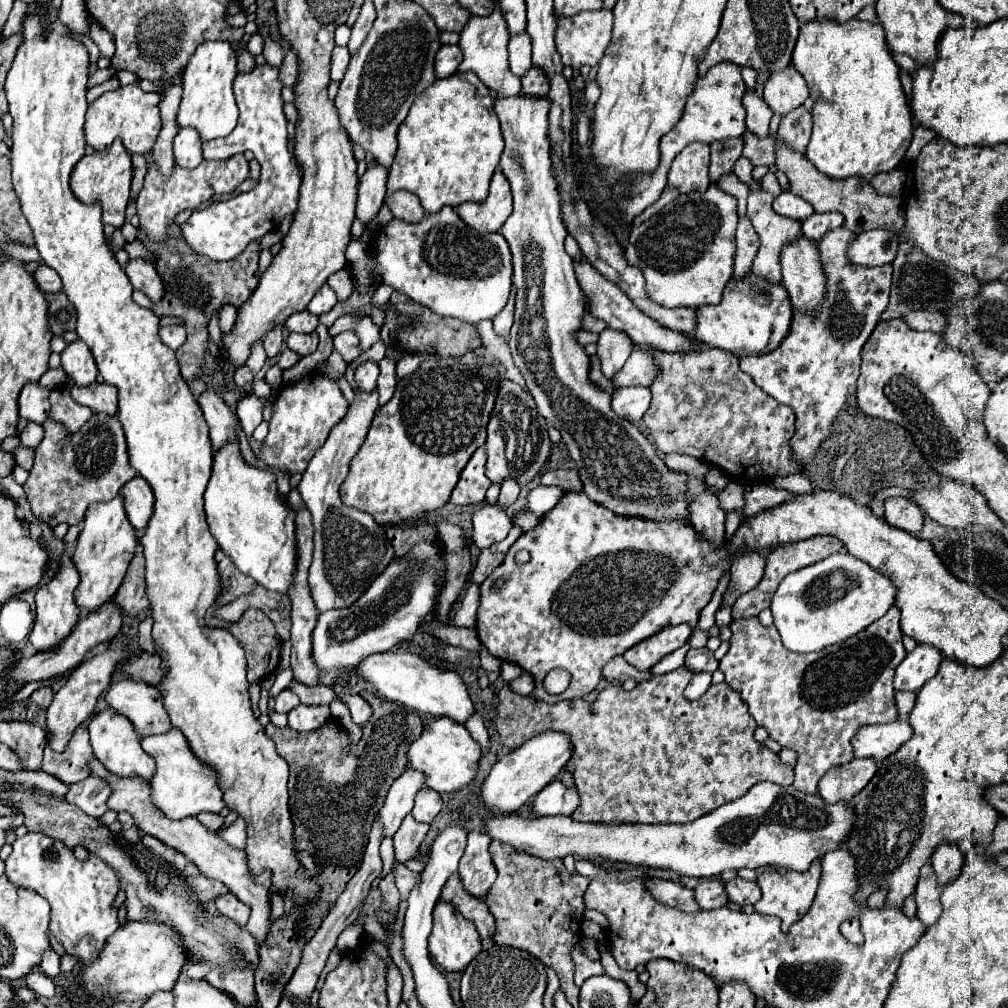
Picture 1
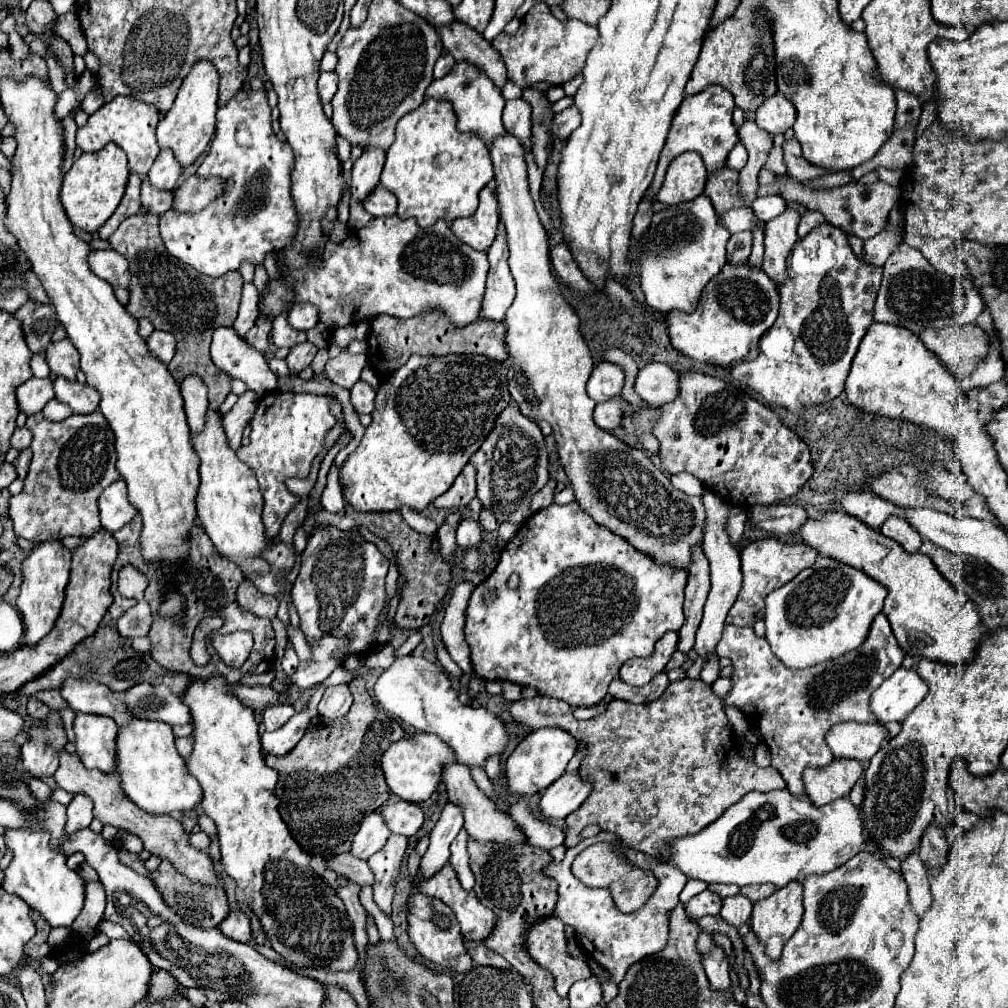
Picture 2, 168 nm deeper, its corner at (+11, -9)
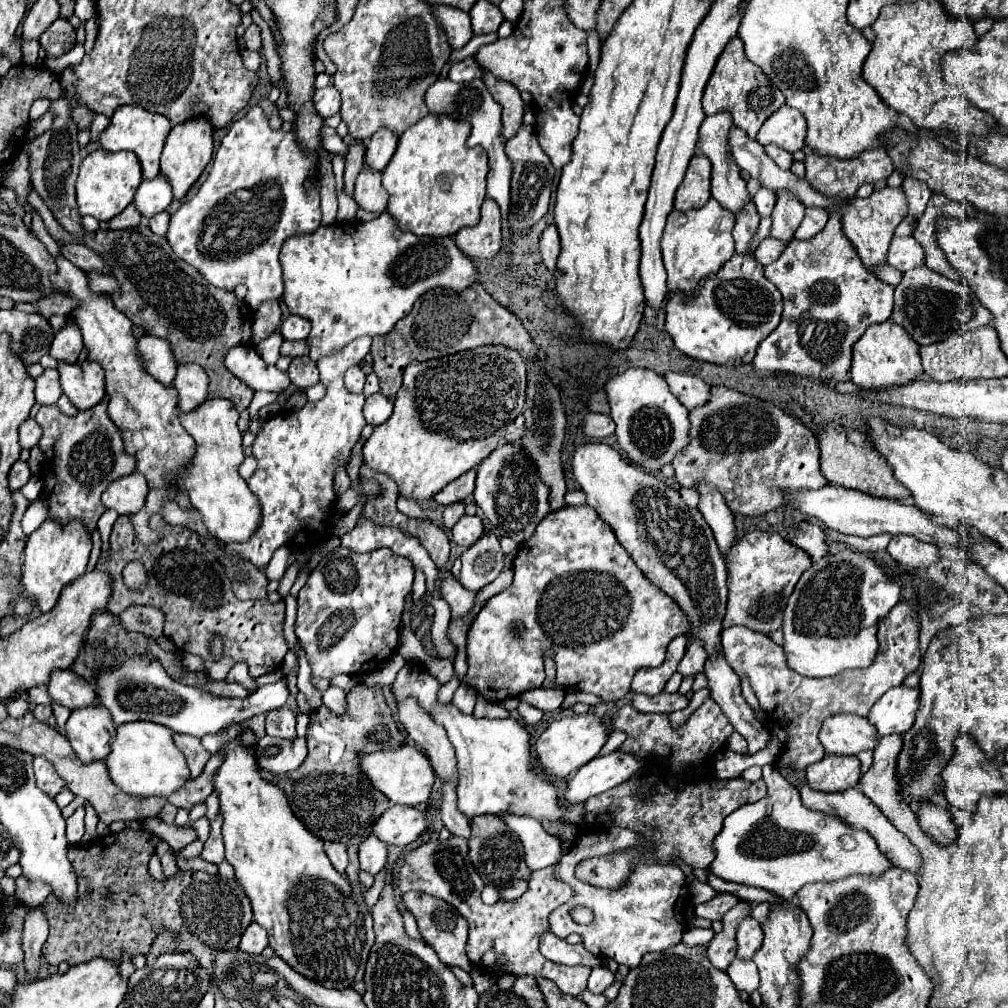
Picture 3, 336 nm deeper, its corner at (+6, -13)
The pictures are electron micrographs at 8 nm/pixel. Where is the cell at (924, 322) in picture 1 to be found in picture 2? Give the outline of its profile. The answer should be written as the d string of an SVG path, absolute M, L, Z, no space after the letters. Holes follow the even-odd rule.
M976 322L966 326L946 326L942 330L922 330L920 340L928 350L936 352L960 382L968 380L976 366L974 362L978 362L988 350L986 330Z

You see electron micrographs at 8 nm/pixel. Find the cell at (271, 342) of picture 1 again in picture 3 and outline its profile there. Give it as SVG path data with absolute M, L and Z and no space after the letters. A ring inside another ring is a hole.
M267 300L259 306L255 322L253 322L253 346L265 340L271 332L275 332L281 324L281 308L277 300Z

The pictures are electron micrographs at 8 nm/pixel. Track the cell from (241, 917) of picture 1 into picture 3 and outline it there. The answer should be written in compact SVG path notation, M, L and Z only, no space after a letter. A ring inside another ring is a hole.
M251 922L251 926L245 930L245 934L241 938L239 948L247 954L261 954L267 944L269 944L267 932L257 922Z

